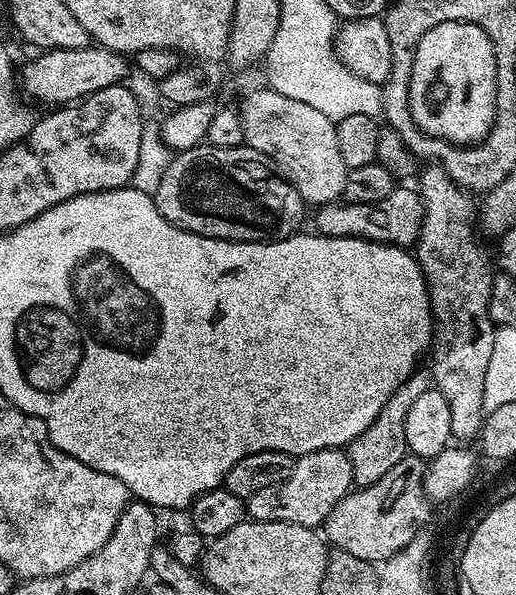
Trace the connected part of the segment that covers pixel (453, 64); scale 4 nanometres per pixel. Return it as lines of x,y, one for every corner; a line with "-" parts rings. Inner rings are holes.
441,22
423,34
416,48
409,87
412,120
426,135
450,144
479,144
489,135
497,116
497,80
497,59
486,31
475,23

